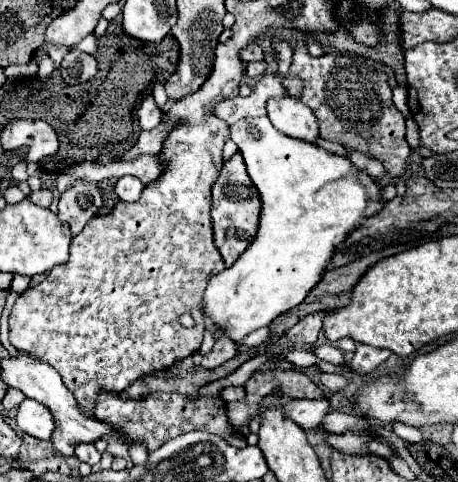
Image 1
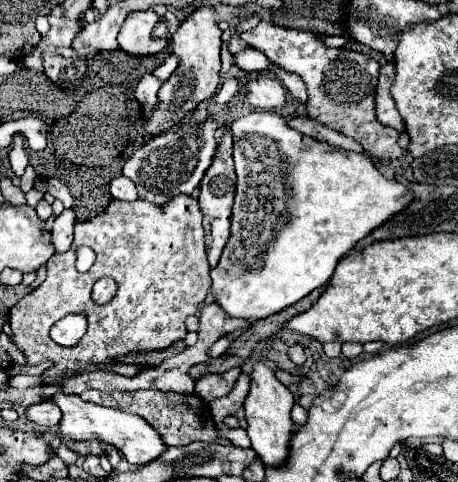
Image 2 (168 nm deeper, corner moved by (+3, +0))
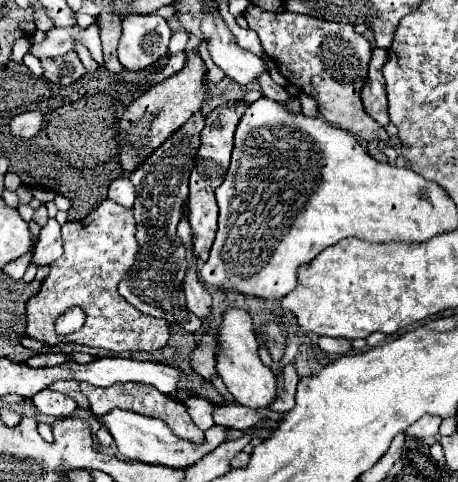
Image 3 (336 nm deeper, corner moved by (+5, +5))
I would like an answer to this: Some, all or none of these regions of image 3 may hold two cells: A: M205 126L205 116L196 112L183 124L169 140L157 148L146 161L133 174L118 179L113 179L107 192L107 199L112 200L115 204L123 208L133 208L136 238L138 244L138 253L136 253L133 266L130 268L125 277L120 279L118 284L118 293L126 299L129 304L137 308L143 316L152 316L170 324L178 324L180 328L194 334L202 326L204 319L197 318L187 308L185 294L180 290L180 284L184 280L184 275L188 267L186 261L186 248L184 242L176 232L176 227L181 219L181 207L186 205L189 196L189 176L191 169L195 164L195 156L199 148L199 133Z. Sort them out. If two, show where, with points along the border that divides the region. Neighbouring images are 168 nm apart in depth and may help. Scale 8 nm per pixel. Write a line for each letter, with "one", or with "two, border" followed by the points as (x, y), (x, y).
A: two, border (126, 176), (134, 188), (135, 198), (132, 204), (133, 207)

